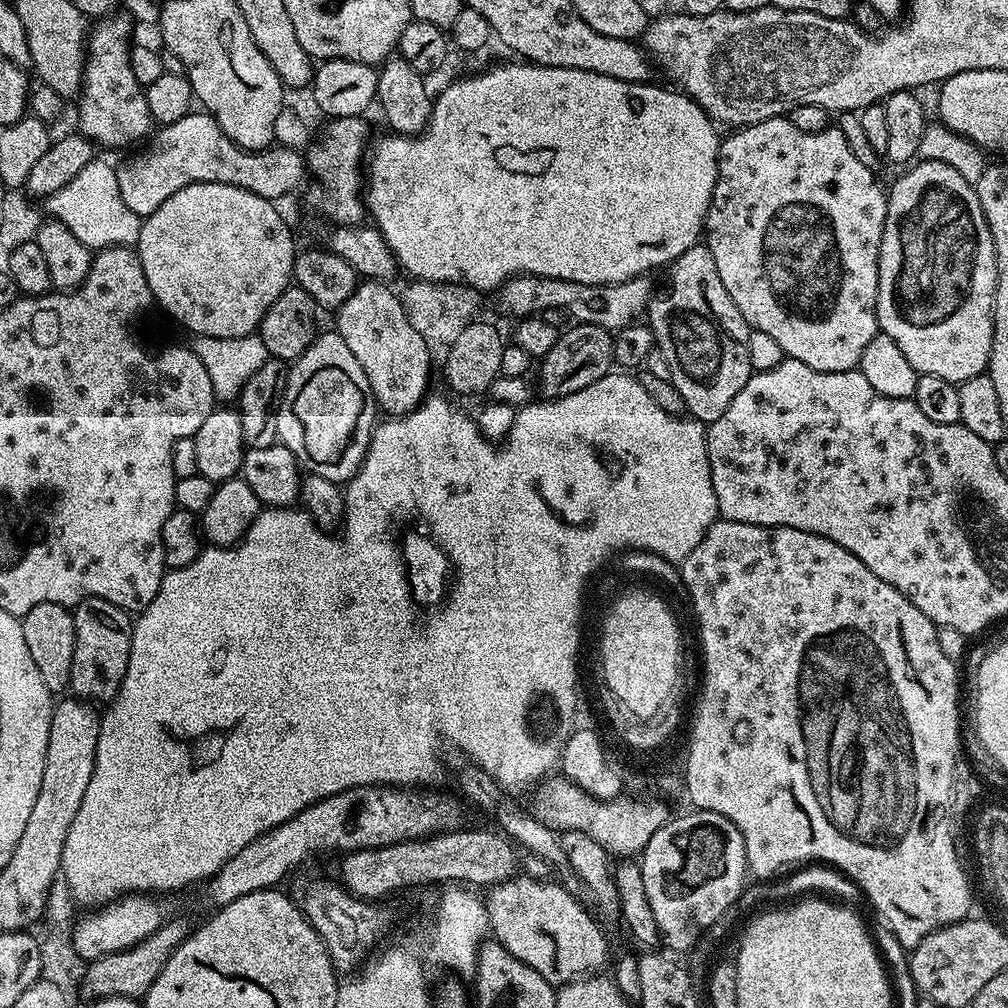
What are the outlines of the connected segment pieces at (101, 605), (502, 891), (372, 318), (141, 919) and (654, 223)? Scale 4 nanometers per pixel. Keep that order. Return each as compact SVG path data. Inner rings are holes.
M87 596L74 608L74 666L70 692L85 702L104 700L110 702L118 694L122 678L126 678L126 666L132 645L133 617L123 608L106 602L106 598Z
M517 874L487 889L486 907L495 943L510 950L518 962L526 962L530 970L538 970L553 986L599 973L608 960L608 942L603 930L560 884L543 884L532 876Z
M367 278L361 279L356 285L354 294L350 294L350 298L346 298L346 302L342 302L342 306L335 309L334 328L340 333L342 342L346 342L350 354L358 358L358 366L362 366L366 374L372 398L376 401L379 411L389 417L405 416L408 412L420 407L425 396L429 395L428 375L432 372L432 353L434 352L422 335L410 326L409 319L403 313L401 297L388 288L391 287L387 283Z
M124 894L119 900L114 900L95 909L89 920L77 919L72 926L72 941L74 950L85 962L102 958L111 952L121 952L142 942L154 930L158 930L166 920L164 908L157 897L152 894Z
M516 62L520 64L500 64L497 68L488 68L485 72L480 72L477 76L464 76L461 80L456 80L453 84L448 84L437 95L432 102L432 116L428 120L428 125L423 132L411 137L399 134L387 134L371 149L366 160L366 212L371 223L380 231L384 241L388 243L388 248L396 255L397 265L409 272L413 281L428 281L430 283L467 284L479 290L499 289L501 284L507 282L512 276L545 276L546 278L566 278L570 282L586 282L587 284L617 284L626 282L635 276L643 276L651 273L651 268L663 269L671 265L673 260L677 260L686 250L693 248L701 239L704 231L704 220L708 217L708 207L712 191L716 185L716 164L720 161L720 141L721 133L716 133L714 121L692 101L691 96L671 87L659 88L653 82L643 84L631 84L622 82L618 78L606 78L606 74L598 74L590 70L574 70L573 68L551 68L531 62Z

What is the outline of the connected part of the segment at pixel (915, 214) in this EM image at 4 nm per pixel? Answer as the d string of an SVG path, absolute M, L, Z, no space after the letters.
M920 160L913 163L911 167L904 172L892 184L892 189L887 189L888 205L886 206L886 222L882 230L882 246L880 247L880 257L878 258L878 298L876 299L876 323L879 331L883 335L894 338L894 343L898 346L898 350L902 350L902 354L906 354L906 359L910 361L910 366L914 366L914 370L921 376L933 376L934 378L946 378L946 382L959 386L962 382L966 382L975 376L985 375L988 371L988 363L990 362L990 350L992 349L992 307L994 306L994 298L996 297L996 251L994 250L994 242L992 235L988 229L988 223L984 217L982 206L978 202L978 194L974 187L973 181L962 178L962 174L958 174L958 170L954 170L954 166L946 166L946 162L934 162L933 160Z

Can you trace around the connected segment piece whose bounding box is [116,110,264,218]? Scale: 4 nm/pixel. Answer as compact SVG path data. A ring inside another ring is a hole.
M193 110L186 118L178 118L178 122L157 127L140 150L137 156L118 164L116 177L122 202L142 218L154 214L170 194L191 184L218 182L238 186L240 178L250 174L250 160L264 160L263 150L248 152L238 147L226 138L216 119L203 110Z

